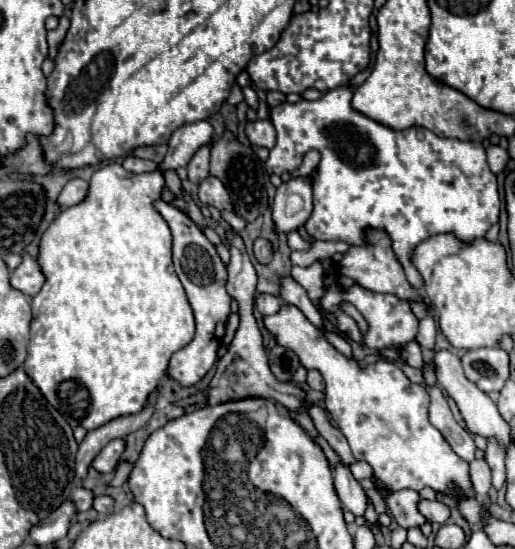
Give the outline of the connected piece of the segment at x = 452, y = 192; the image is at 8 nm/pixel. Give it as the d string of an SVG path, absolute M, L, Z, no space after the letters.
M339 86L339 88L335 88L335 90L325 92L325 96L319 98L319 100L301 100L301 102L297 102L297 104L283 102L283 104L275 106L275 108L271 110L271 122L273 122L275 130L277 130L277 144L275 144L275 148L269 152L269 158L267 158L267 162L265 162L265 170L267 170L269 174L293 172L293 170L301 164L301 160L303 160L303 156L305 156L307 150L311 150L311 148L319 150L319 152L321 152L321 162L319 162L319 166L317 166L317 176L313 178L313 214L311 214L311 218L309 218L307 224L305 224L307 232L309 232L315 240L331 240L331 242L343 240L343 242L359 244L359 242L363 242L363 230L367 230L367 226L387 230L387 232L391 234L391 240L393 240L393 250L395 250L399 262L401 262L403 268L405 268L405 274L407 274L407 278L409 278L409 284L411 284L415 290L421 290L421 288L423 288L423 278L421 278L419 270L417 270L417 268L413 266L413 262L411 262L413 250L415 250L417 244L421 244L423 240L427 240L427 238L431 238L431 236L435 236L435 234L445 234L445 232L455 234L461 242L473 242L475 238L485 236L485 232L487 232L493 224L499 222L499 192L497 192L495 174L493 174L493 172L489 170L489 166L487 166L485 148L483 148L481 142L461 142L461 140L451 140L451 138L439 138L439 136L435 136L433 132L429 132L427 128L415 128L415 126L405 128L405 130L393 130L393 128L389 128L389 126L383 126L383 124L379 124L379 122L375 122L375 120L369 120L367 116L355 112L355 110L351 108L351 96L353 96L353 92L351 92L349 86Z

